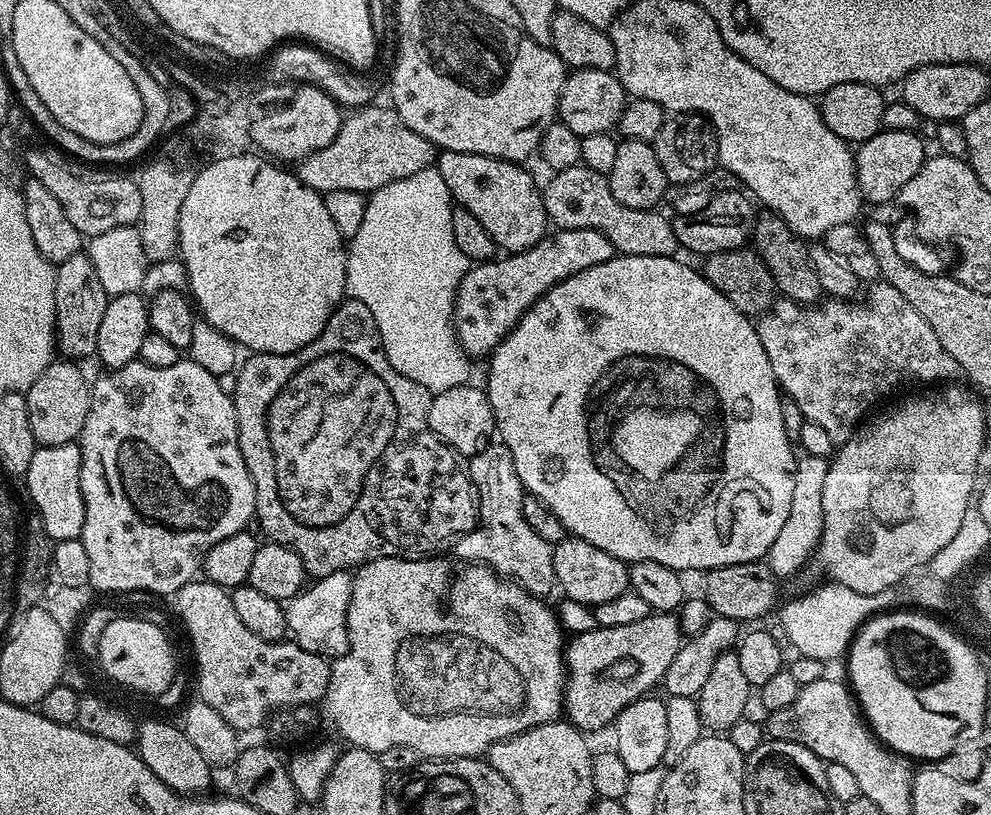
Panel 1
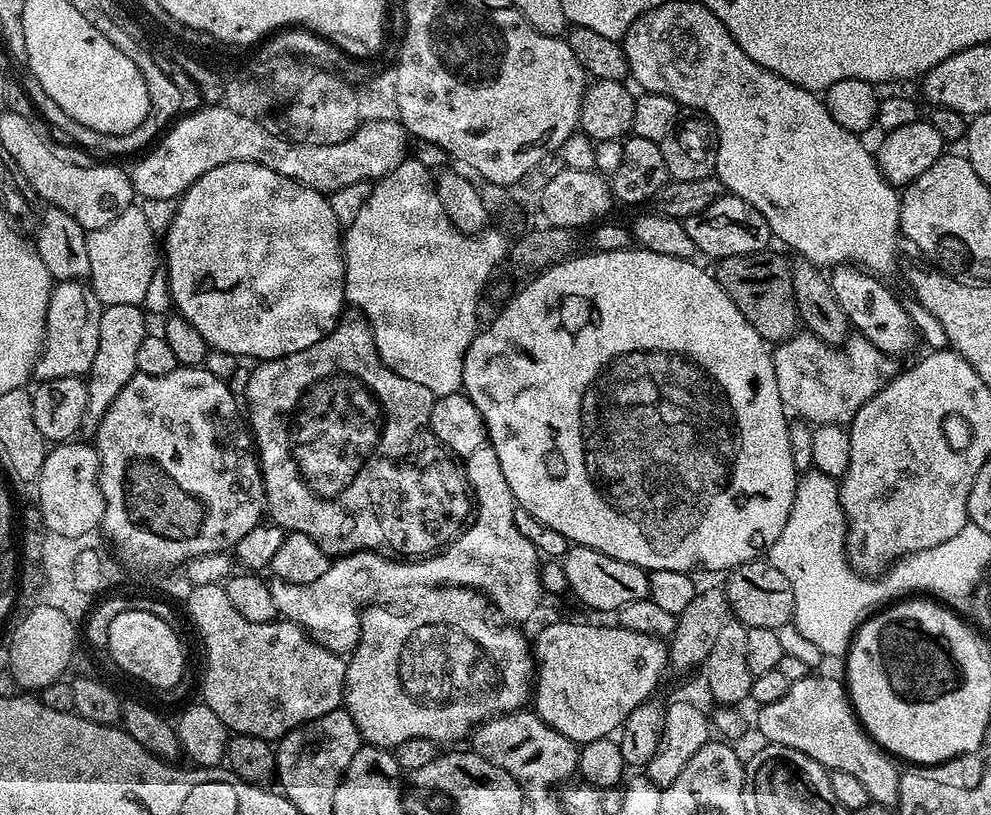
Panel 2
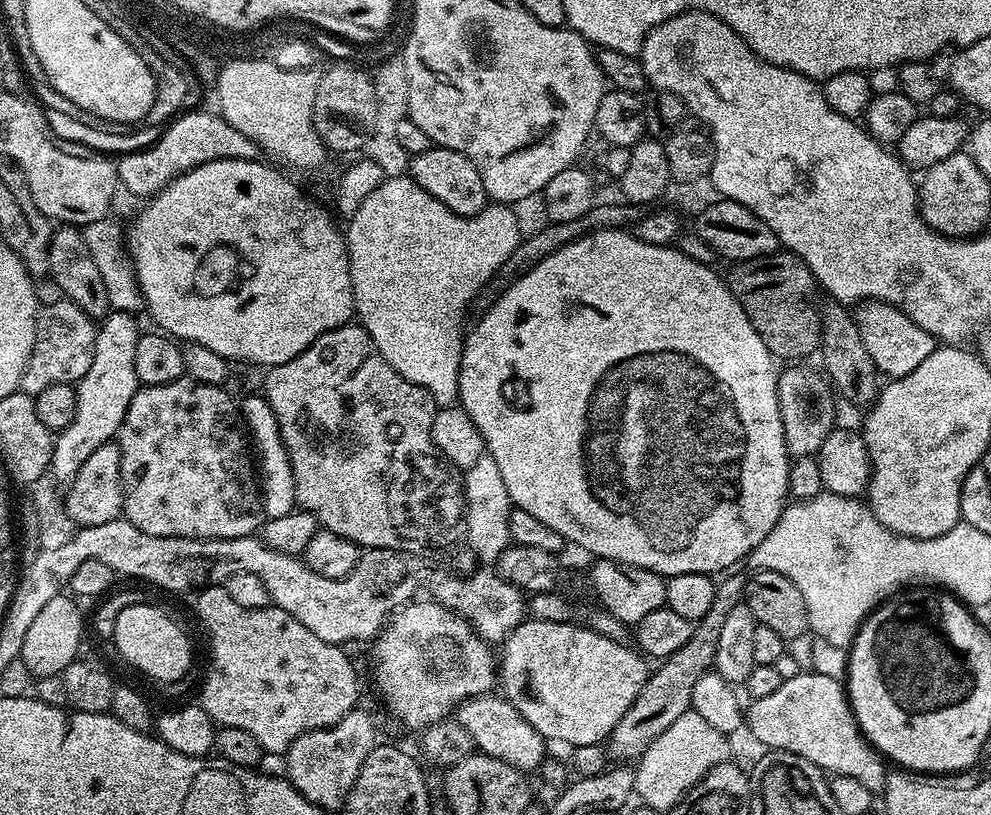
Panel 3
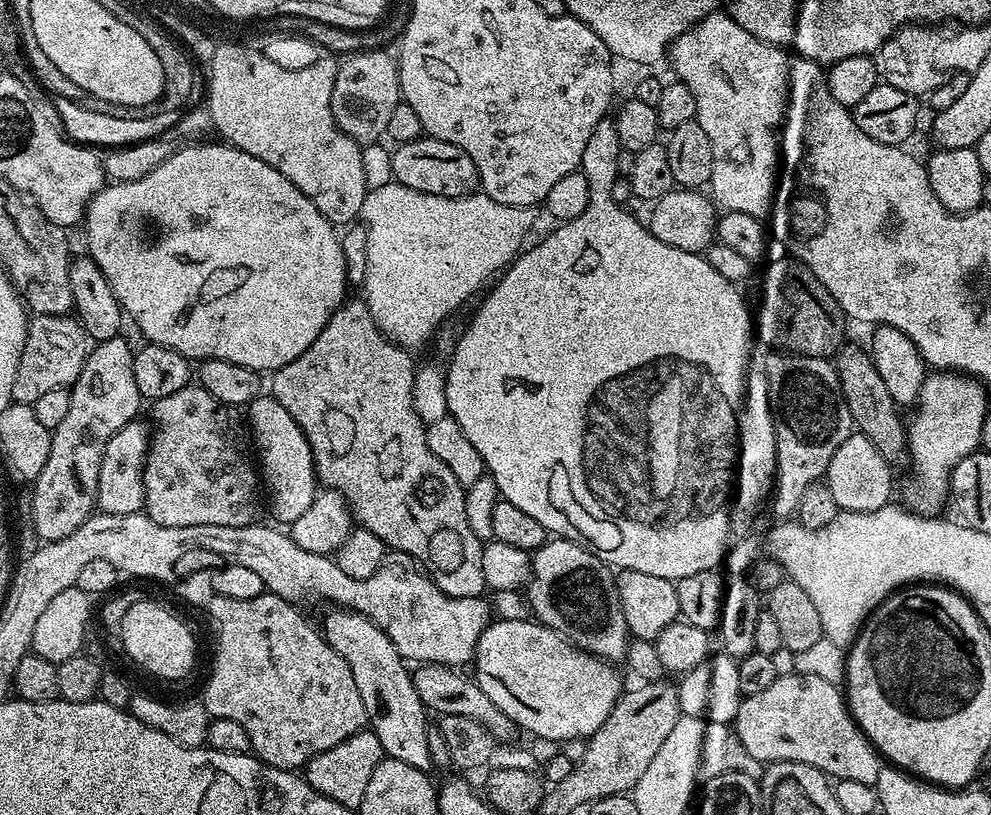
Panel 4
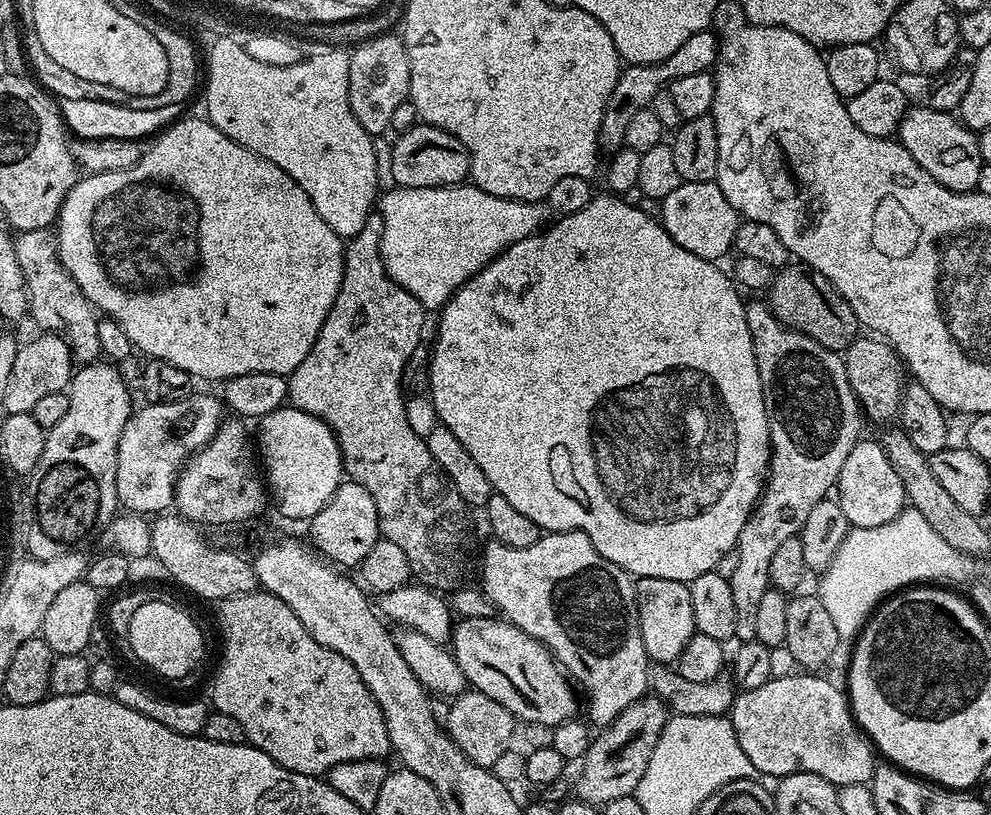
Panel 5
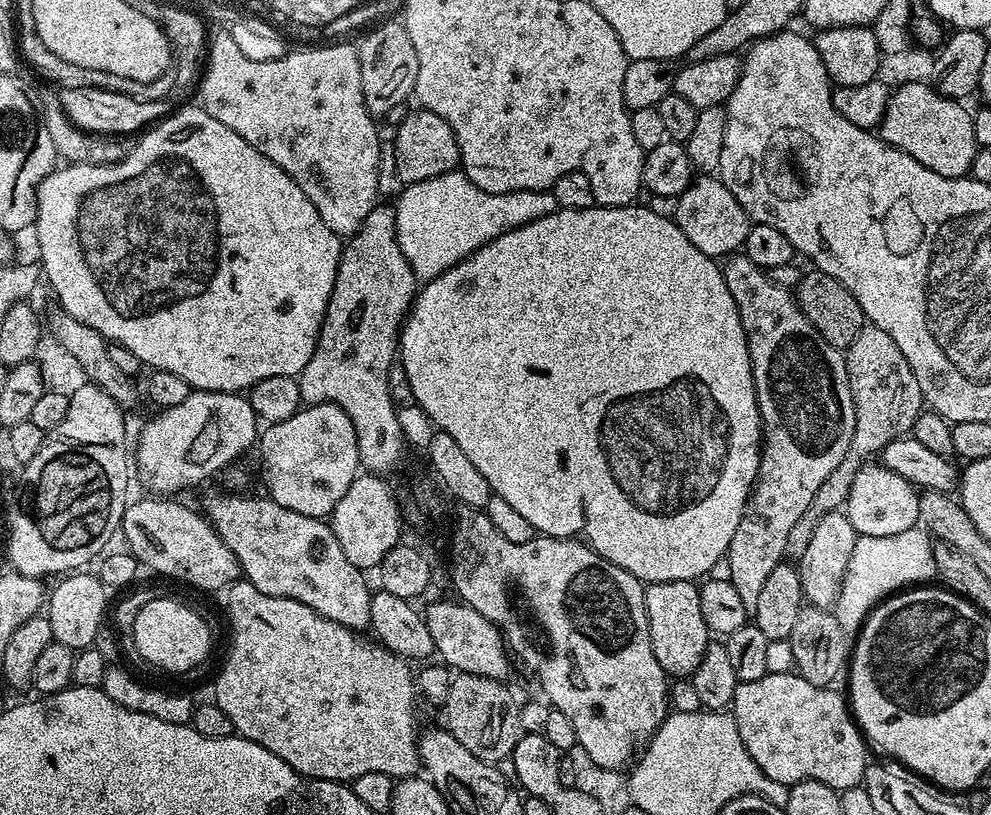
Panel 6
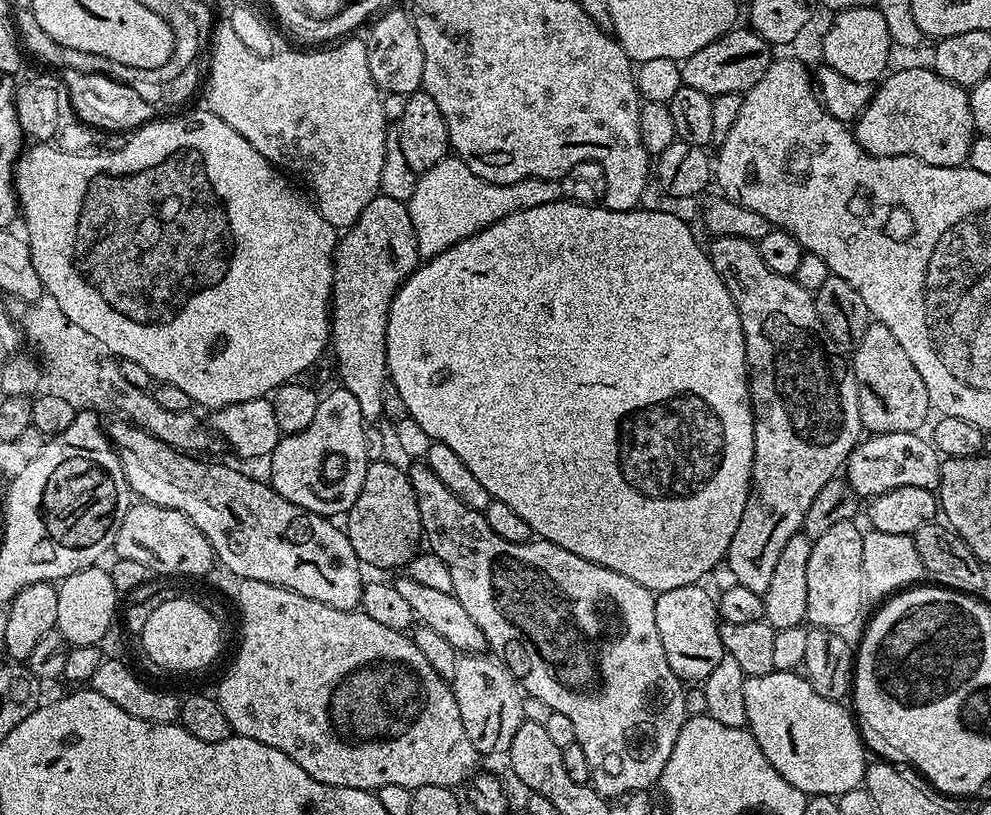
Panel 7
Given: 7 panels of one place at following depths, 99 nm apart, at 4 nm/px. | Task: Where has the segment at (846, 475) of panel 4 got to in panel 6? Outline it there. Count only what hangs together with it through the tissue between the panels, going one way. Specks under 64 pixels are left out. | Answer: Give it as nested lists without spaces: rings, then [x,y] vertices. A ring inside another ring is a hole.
[[[865,462],[851,483],[850,494],[846,505],[846,514],[850,518],[850,526],[854,526],[857,537],[873,536],[882,538],[890,534],[902,534],[902,530],[910,530],[920,524],[920,492],[902,478],[902,474],[894,474],[882,462]]]

